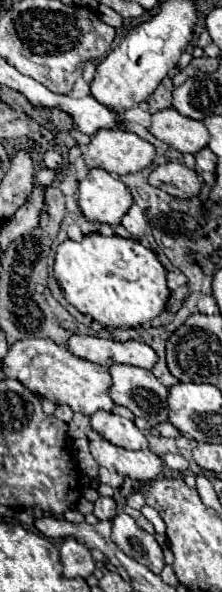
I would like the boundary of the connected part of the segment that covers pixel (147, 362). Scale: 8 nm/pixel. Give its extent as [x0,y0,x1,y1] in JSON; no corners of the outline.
[69,334,159,370]

